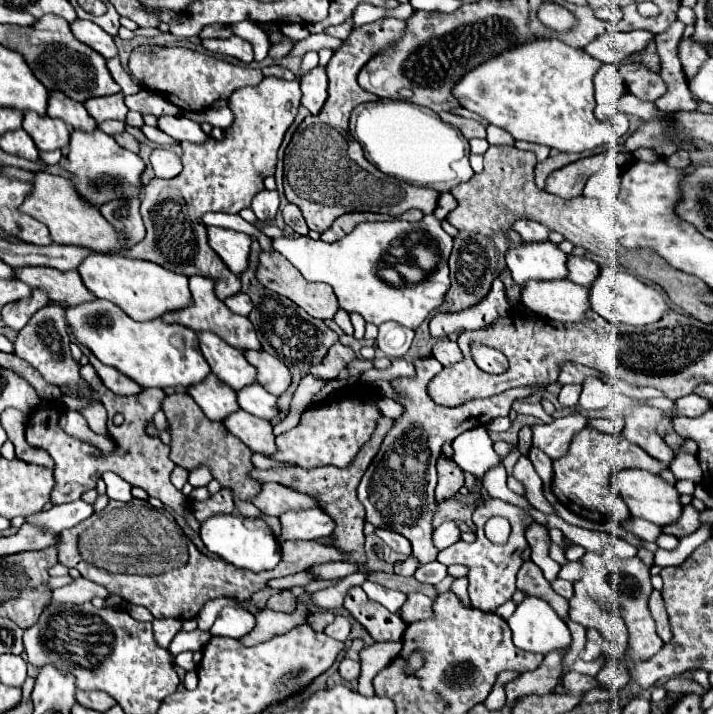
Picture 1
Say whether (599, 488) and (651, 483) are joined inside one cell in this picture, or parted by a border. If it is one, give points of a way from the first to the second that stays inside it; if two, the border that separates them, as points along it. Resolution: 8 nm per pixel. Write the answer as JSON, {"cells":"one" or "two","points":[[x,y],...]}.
{"cells":"two","points":[[627,505],[610,487],[610,479],[615,470],[625,468],[639,469],[659,475]]}

